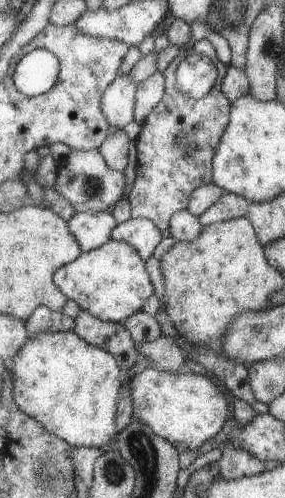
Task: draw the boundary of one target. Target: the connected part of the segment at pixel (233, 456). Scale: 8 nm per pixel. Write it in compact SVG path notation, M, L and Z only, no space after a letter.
M230 443L220 448L222 455L217 460L220 476L223 479L236 479L240 475L255 475L264 470L264 462L256 460L248 451L232 447Z

